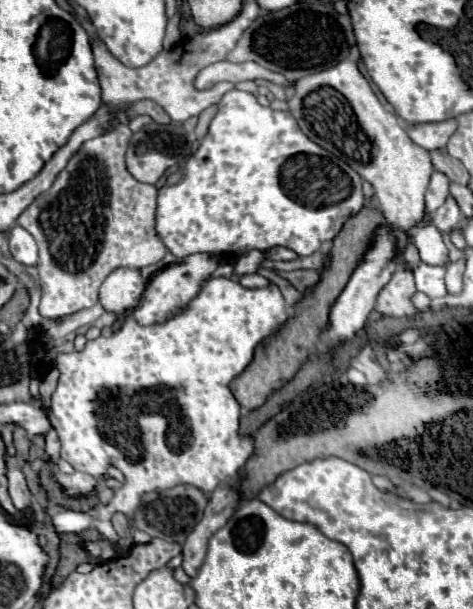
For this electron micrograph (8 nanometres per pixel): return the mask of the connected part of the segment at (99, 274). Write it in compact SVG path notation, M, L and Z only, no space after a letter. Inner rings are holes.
M120 123L108 133L84 141L78 153L72 155L68 165L58 173L52 187L38 195L34 203L18 217L18 225L24 227L38 243L40 259L38 273L42 285L40 315L52 321L60 321L80 309L98 303L98 289L102 281L118 267L142 269L146 265L158 263L166 255L166 245L156 233L156 187L136 181L124 163L124 153L128 149L132 131L128 125Z

